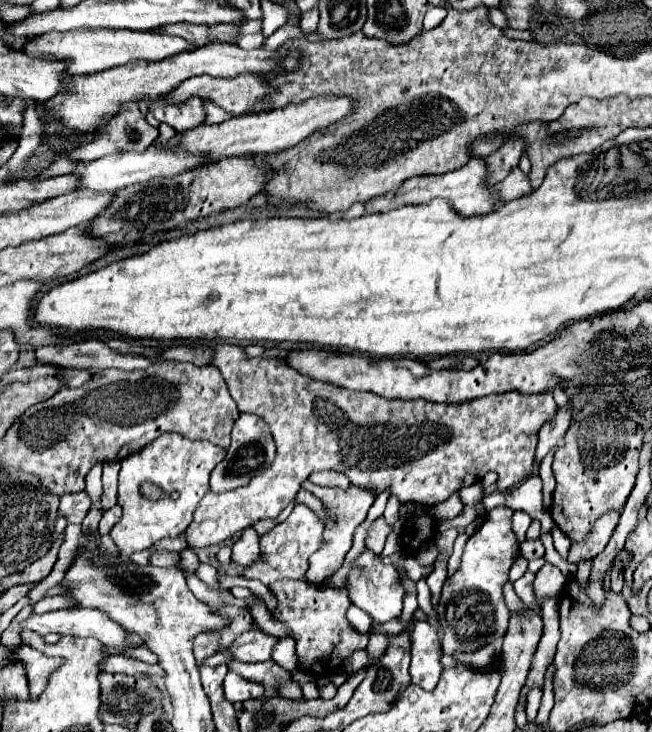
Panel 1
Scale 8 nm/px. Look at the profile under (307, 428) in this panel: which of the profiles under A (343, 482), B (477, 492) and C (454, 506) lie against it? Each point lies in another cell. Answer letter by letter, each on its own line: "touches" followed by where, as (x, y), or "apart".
A: touches (332, 470)
B: touches (469, 485)
C: touches (444, 500)

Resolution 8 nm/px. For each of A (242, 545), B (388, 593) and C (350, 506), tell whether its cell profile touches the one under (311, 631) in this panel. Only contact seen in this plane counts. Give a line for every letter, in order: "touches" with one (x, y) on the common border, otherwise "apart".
A: apart
B: touches (348, 595)
C: touches (313, 585)

